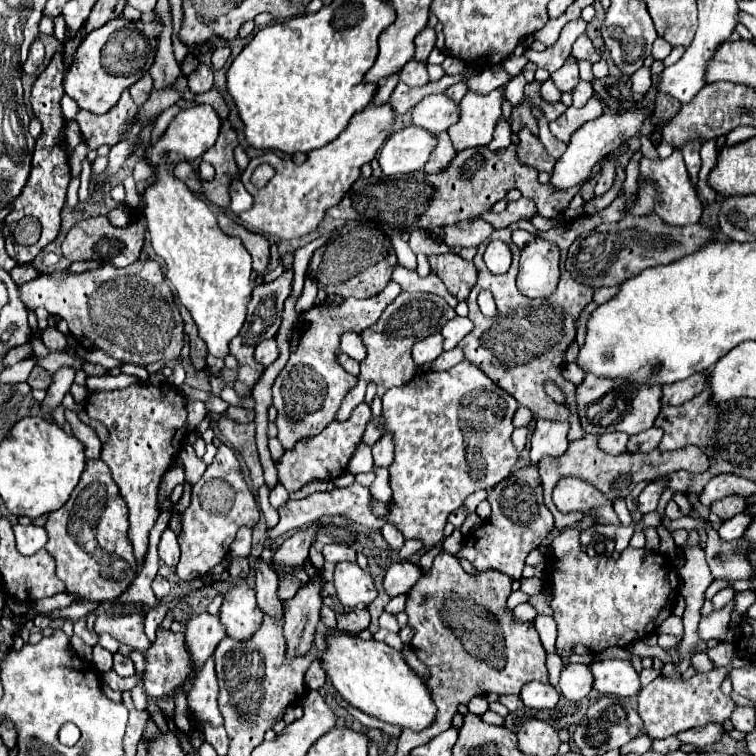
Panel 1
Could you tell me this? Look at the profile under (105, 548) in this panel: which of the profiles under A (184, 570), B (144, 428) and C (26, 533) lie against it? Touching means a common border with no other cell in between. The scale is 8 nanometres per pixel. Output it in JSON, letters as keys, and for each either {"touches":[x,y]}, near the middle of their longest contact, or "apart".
{"A":"apart","B":{"touches":[127,511]},"C":{"touches":[47,536]}}

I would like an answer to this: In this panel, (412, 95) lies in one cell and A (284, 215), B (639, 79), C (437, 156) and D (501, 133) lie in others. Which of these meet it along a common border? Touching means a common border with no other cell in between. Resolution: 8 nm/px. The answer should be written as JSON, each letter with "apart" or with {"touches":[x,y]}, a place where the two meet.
{"A":{"touches":[392,108]},"B":"apart","C":"apart","D":"apart"}

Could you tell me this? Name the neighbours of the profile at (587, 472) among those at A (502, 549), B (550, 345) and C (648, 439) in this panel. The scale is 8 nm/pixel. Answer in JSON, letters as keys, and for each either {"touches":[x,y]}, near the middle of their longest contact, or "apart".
{"A":{"touches":[543,496]},"B":{"touches":[577,438]},"C":{"touches":[642,452]}}

